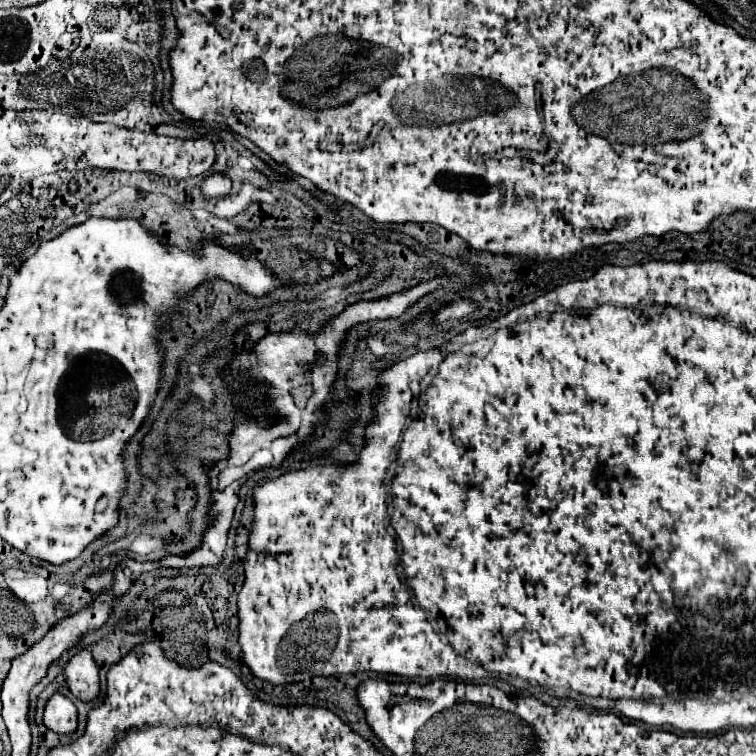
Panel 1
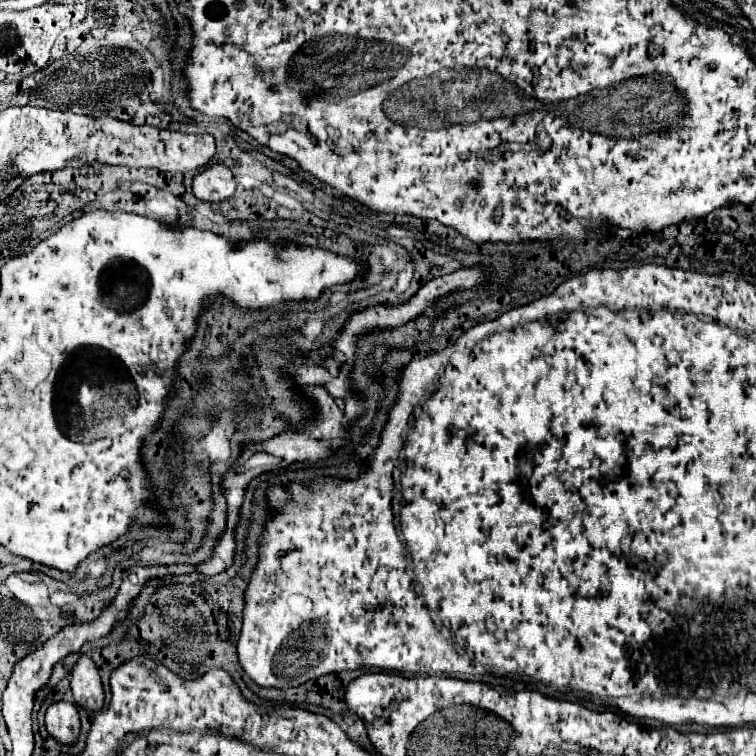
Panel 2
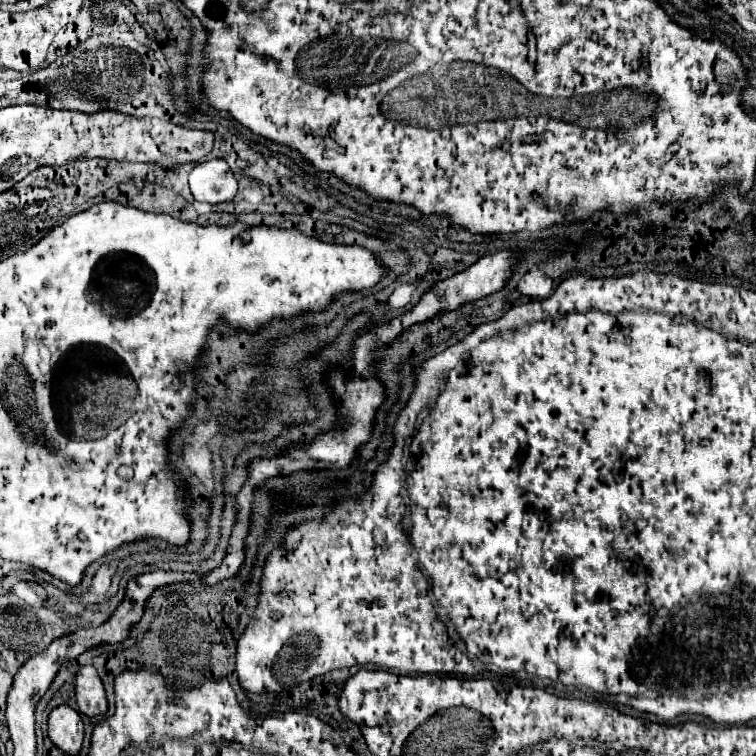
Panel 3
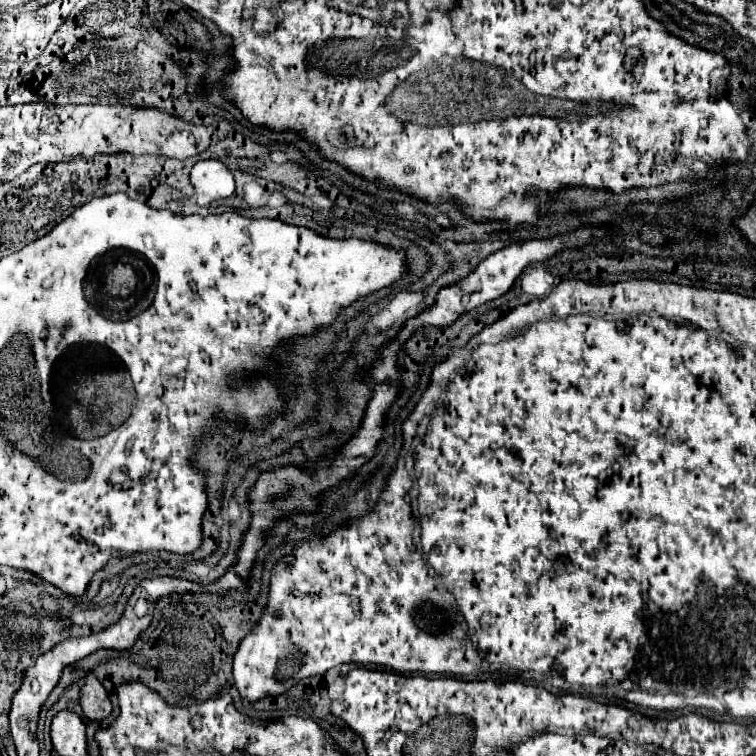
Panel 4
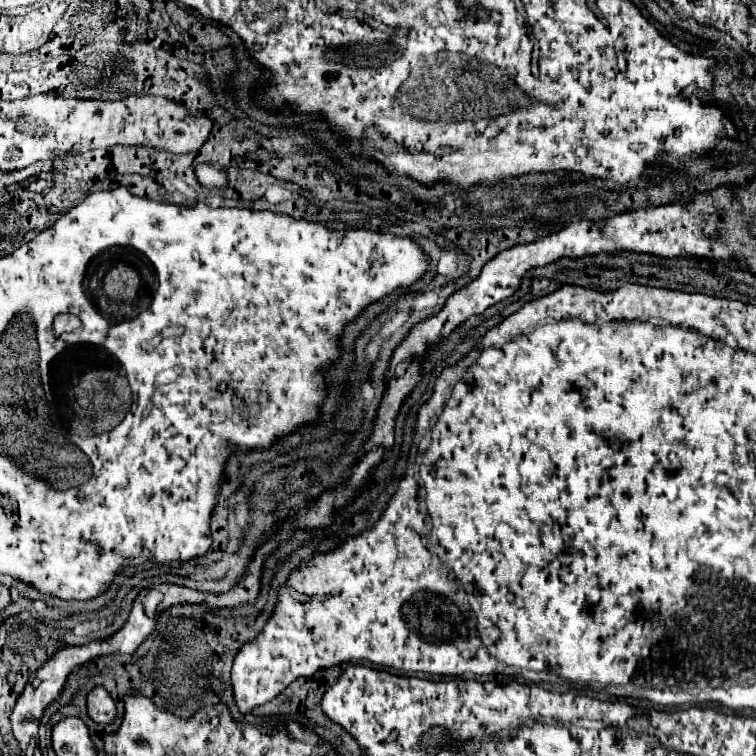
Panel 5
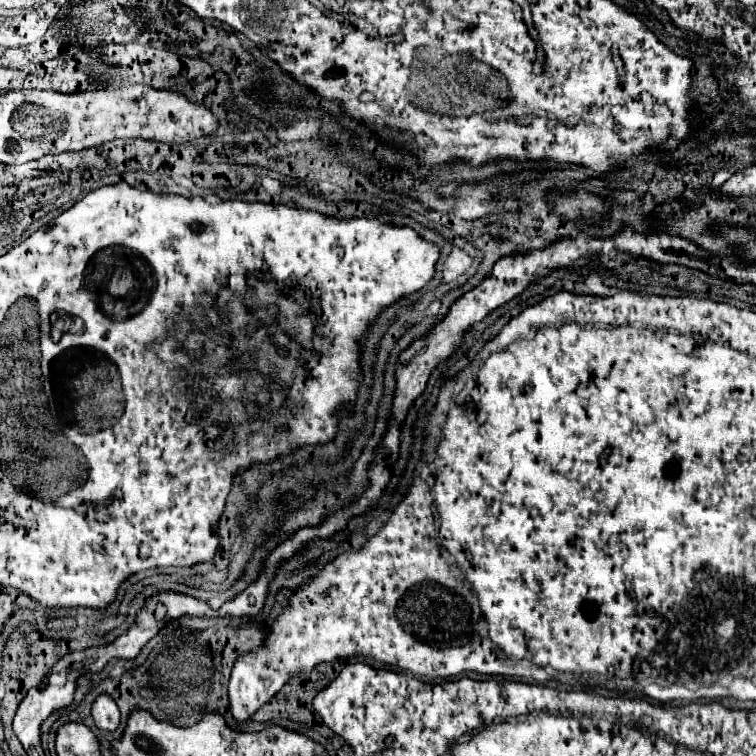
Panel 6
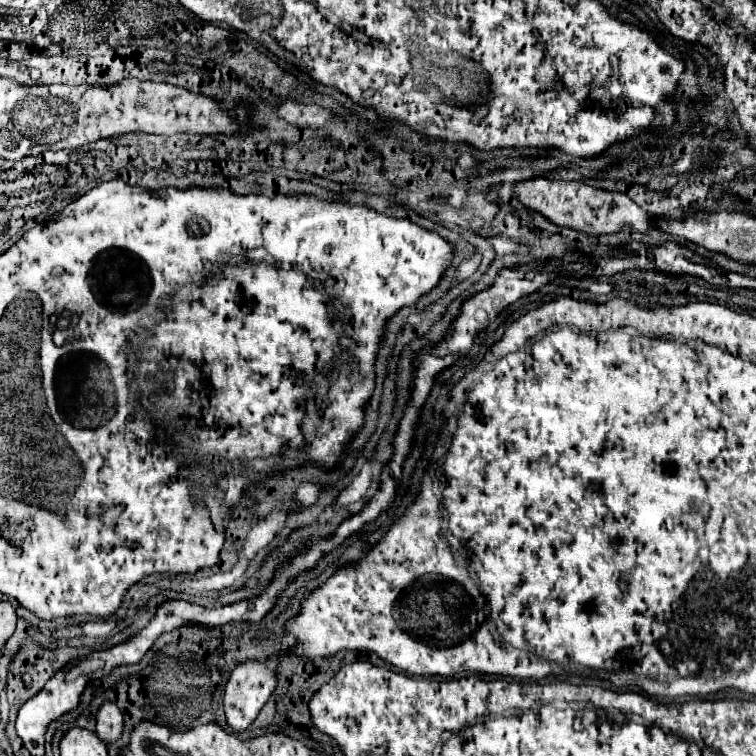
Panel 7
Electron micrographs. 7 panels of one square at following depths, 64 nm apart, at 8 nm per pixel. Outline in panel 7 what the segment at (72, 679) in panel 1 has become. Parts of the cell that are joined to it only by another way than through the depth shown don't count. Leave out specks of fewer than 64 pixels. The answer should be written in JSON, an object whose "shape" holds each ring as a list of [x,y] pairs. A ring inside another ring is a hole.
{"shape":[[[112,702],[104,704],[96,716],[98,738],[104,744],[114,744],[122,738],[122,728],[124,728],[124,718],[122,718],[122,712],[118,710],[118,706]]]}

